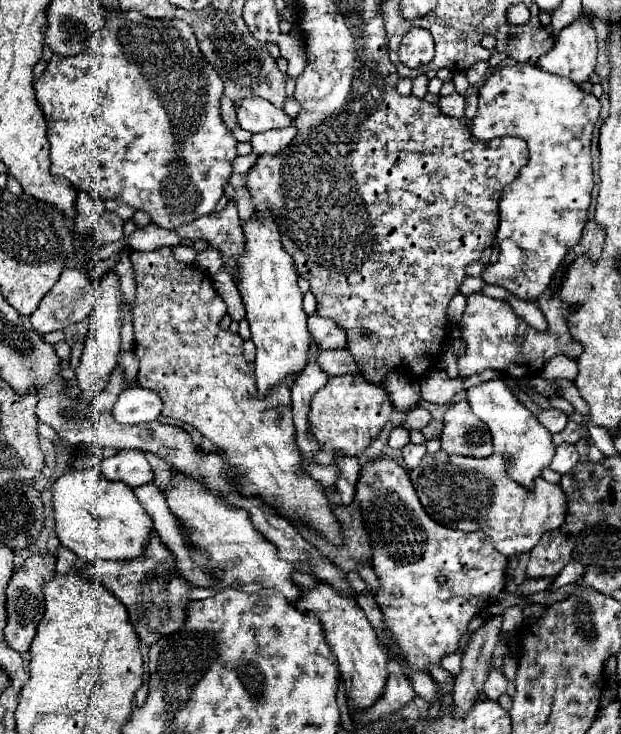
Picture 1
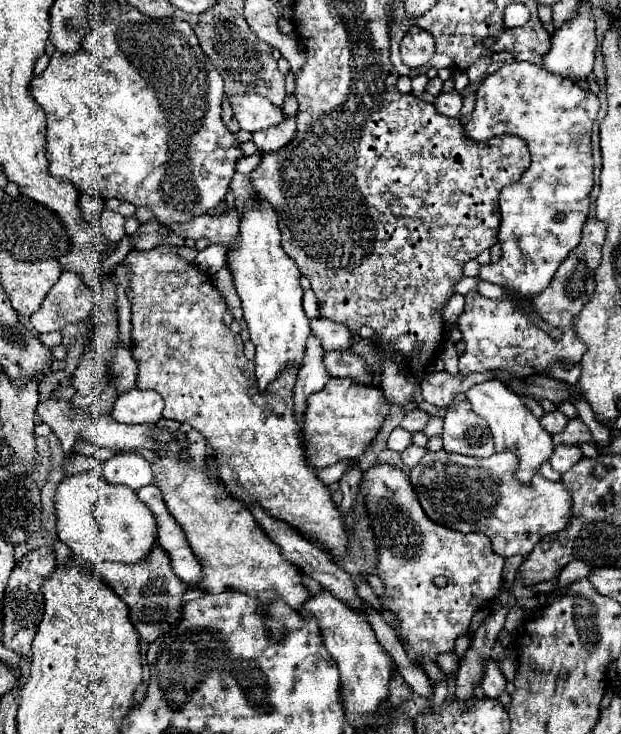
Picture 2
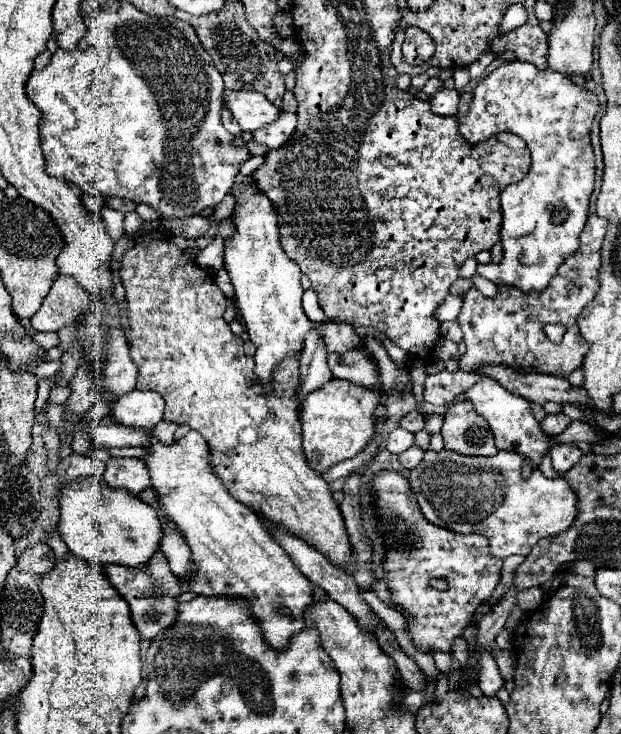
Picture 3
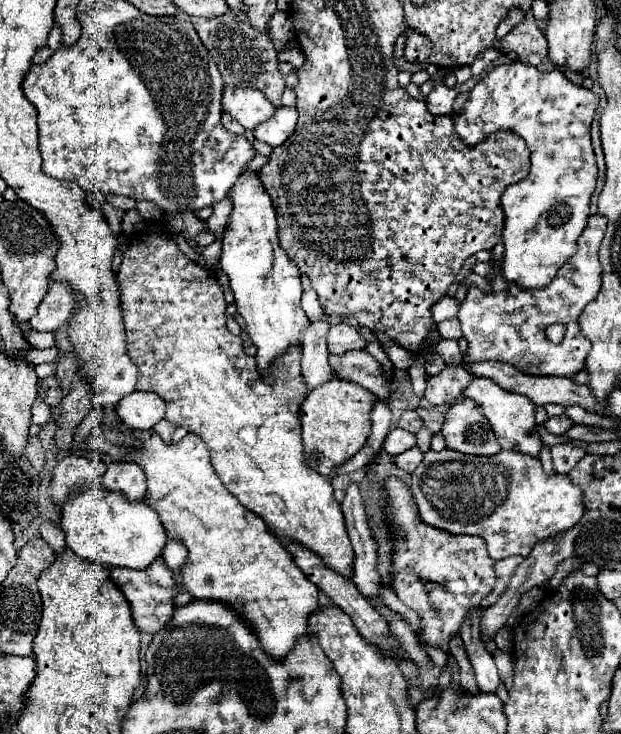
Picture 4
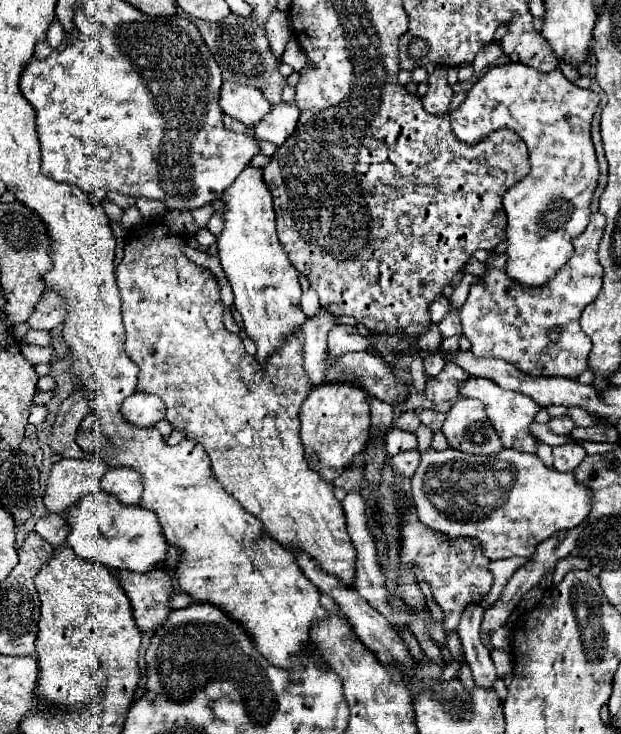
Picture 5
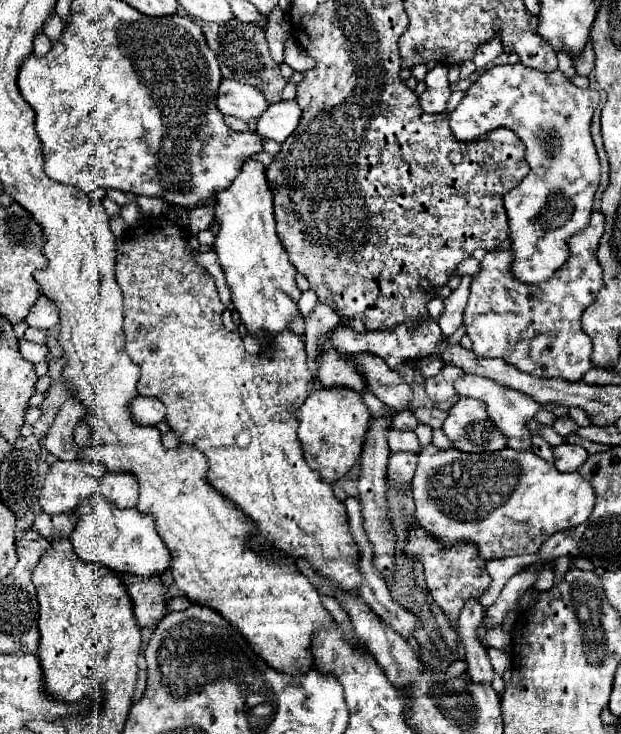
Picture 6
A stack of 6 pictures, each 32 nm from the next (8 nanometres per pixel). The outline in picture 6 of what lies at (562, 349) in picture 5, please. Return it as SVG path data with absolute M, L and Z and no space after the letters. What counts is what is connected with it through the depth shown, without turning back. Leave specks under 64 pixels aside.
M592 212L590 224L570 236L570 256L566 264L542 284L524 284L512 274L512 252L486 252L480 262L480 272L472 276L470 298L464 312L464 326L472 340L474 354L480 358L500 358L516 370L536 378L582 380L594 364L590 358L592 340L582 332L580 316L596 300L594 286L602 284L602 270L596 260L602 232L604 214Z

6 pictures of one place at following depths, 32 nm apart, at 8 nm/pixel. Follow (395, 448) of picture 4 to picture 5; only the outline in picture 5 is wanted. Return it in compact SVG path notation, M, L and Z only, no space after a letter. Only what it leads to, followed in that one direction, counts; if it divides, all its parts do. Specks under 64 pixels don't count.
M390 428L386 434L386 450L390 456L404 452L404 450L418 450L416 434L414 432L404 432L398 428Z

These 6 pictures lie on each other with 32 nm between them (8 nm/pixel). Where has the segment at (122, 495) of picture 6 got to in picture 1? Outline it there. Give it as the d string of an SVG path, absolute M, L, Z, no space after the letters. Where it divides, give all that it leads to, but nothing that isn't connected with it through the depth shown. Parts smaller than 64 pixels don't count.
M120 450L116 456L106 458L102 466L108 480L124 482L130 488L138 488L154 480L152 466L140 450Z

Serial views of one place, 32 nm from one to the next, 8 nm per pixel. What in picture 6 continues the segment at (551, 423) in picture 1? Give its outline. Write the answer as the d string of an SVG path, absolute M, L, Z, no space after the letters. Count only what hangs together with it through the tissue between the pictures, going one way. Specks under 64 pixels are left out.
M562 416L562 418L558 418L556 422L554 422L554 426L552 426L560 436L568 436L568 434L574 434L576 430L578 430L578 424L570 418L570 416Z

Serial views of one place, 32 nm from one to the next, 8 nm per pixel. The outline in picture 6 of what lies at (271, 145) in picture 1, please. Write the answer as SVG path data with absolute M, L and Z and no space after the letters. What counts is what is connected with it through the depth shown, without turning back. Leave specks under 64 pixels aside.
M296 100L272 102L258 120L258 132L264 138L282 144L298 126L300 116L302 116L302 108L298 106Z

